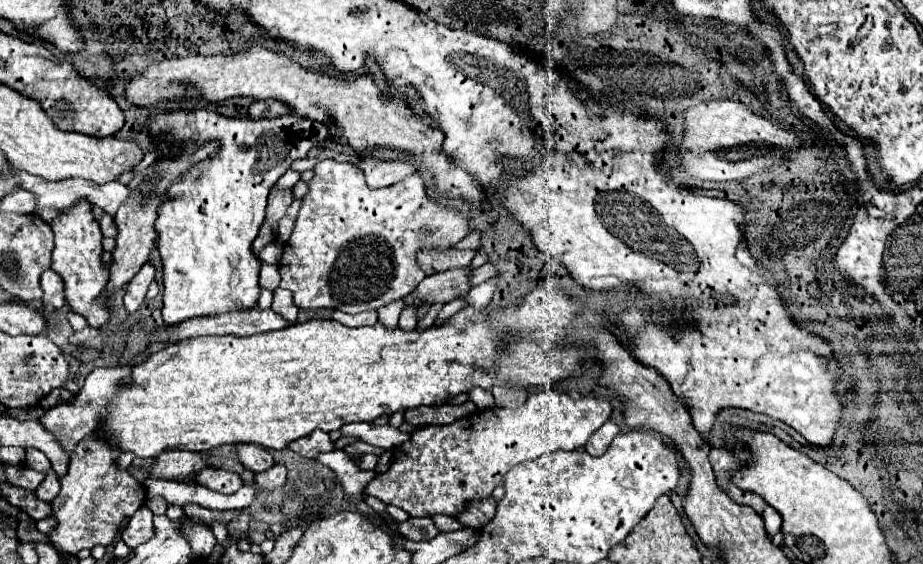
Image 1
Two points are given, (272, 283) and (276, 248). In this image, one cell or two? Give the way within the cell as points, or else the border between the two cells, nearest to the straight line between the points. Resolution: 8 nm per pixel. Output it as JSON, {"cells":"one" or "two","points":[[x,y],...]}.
{"cells":"two","points":[[260,261],[265,261],[265,263],[270,263],[271,265],[278,265]]}

